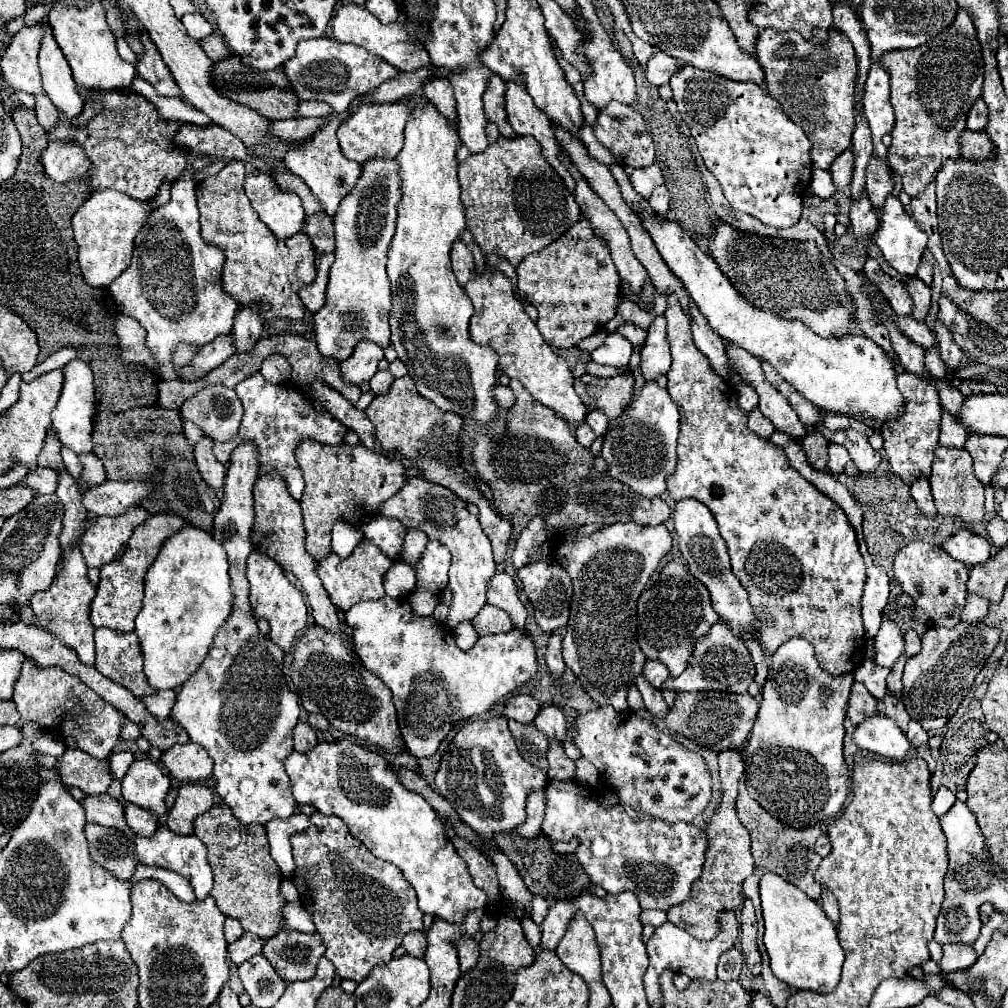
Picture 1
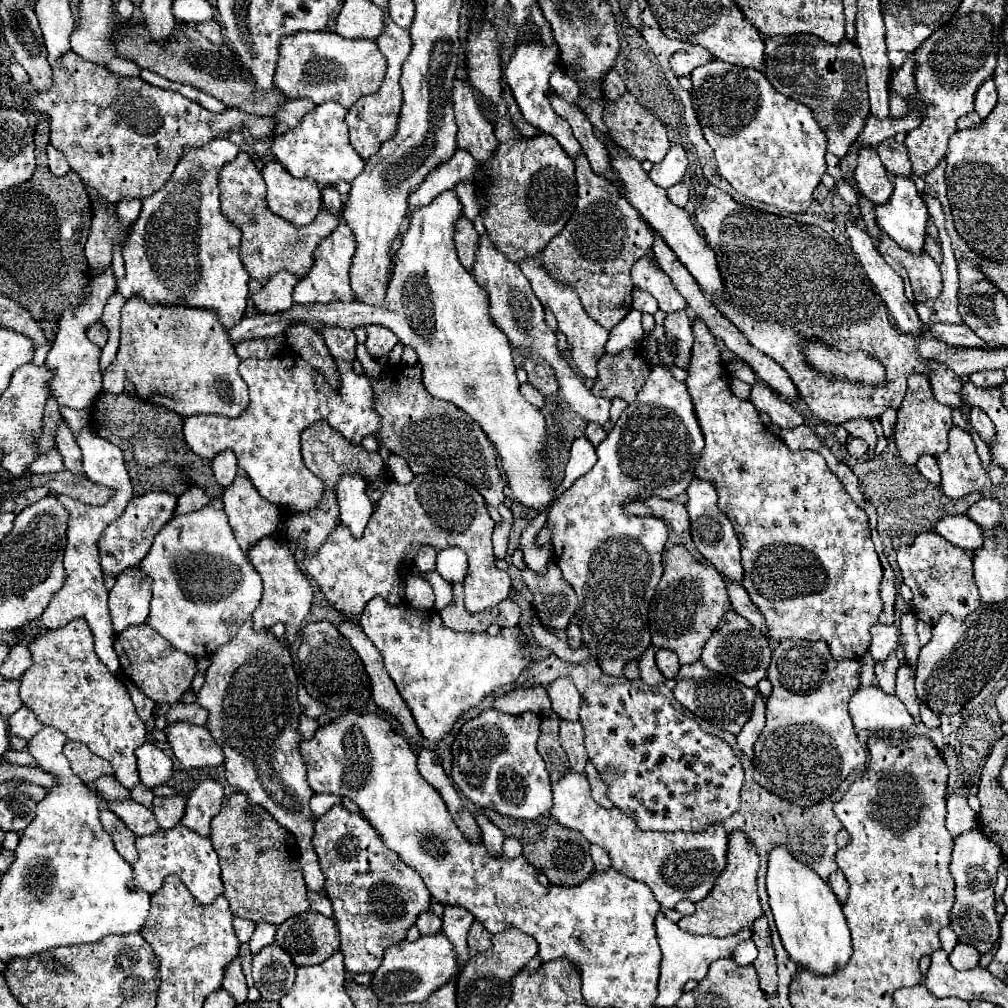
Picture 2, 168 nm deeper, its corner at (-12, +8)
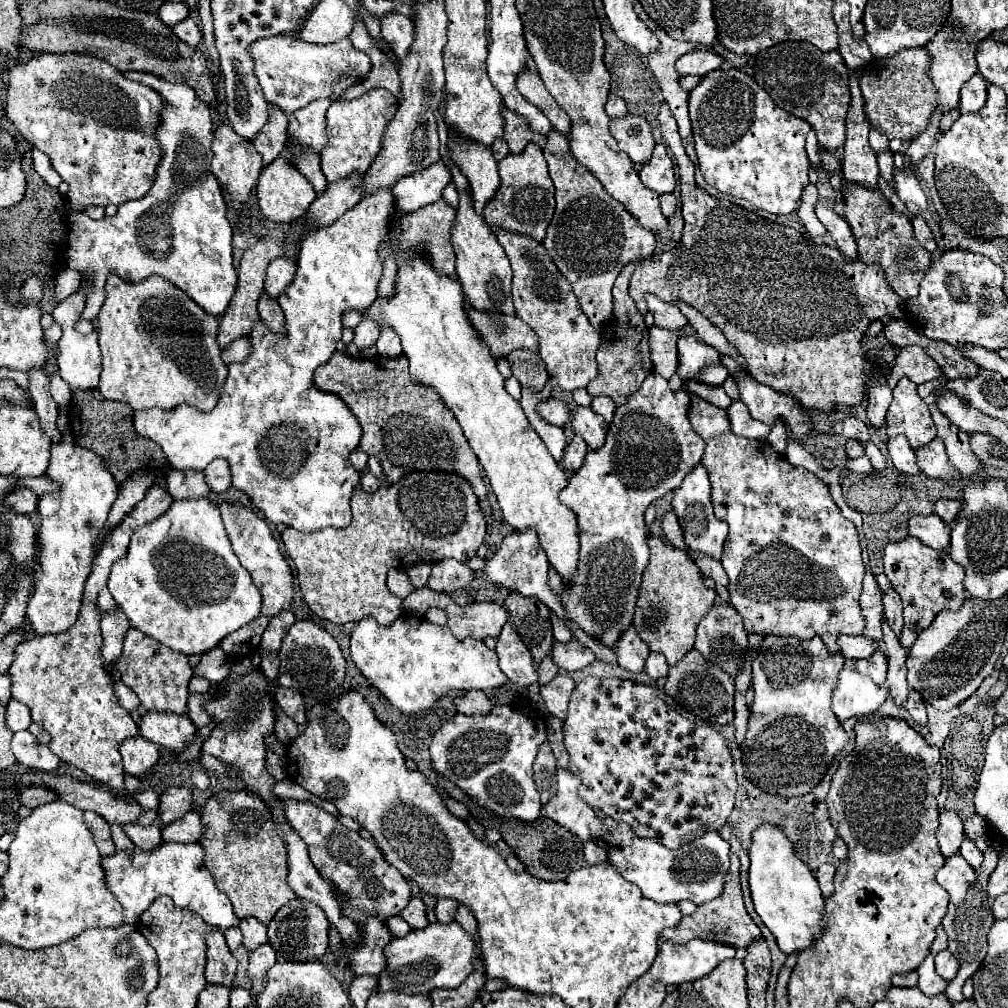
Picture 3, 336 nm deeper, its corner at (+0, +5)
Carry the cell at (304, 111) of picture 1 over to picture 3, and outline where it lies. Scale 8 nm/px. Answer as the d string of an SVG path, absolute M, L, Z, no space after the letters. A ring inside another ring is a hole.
M270 107L268 123L254 139L254 147L264 157L264 165L274 161L280 155L282 143L284 143L284 123L288 121L288 115L280 107Z

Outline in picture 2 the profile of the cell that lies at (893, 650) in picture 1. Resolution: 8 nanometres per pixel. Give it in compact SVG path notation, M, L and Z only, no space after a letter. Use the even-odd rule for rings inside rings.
M876 624L872 626L870 634L872 634L870 654L874 656L876 662L884 662L898 648L898 628L894 624L890 626Z

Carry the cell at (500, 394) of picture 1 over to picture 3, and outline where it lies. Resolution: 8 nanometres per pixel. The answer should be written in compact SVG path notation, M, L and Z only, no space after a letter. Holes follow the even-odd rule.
M556 399L540 401L540 403L536 405L536 413L538 413L544 421L548 421L548 423L552 423L552 425L558 425L558 427L562 427L562 425L570 419L568 407L566 407L562 401L556 401Z

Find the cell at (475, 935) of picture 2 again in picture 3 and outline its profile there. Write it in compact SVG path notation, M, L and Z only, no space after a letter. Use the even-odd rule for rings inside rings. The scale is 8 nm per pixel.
M458 905L458 911L456 911L456 923L460 923L460 927L466 931L466 933L472 933L476 935L476 919L472 915L472 911L464 905Z

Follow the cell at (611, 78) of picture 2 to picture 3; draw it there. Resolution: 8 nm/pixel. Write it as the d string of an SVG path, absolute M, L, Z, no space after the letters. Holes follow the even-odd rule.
M610 93L608 103L606 103L606 113L608 113L608 117L620 117L620 115L624 115L626 113L624 99L618 97L618 95L614 95L614 93Z

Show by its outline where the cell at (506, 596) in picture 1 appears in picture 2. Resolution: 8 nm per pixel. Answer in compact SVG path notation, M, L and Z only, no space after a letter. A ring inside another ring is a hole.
M532 616L532 636L534 640L542 646L542 648L550 648L560 660L564 662L580 662L584 658L590 656L590 650L586 646L580 646L576 650L572 650L566 642L566 632L564 630L552 630L552 628L544 628L536 616Z

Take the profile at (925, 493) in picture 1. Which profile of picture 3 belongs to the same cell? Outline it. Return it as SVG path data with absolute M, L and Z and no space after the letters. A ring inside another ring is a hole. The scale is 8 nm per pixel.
M896 437L892 441L888 441L888 453L890 453L890 459L894 463L894 467L900 471L900 473L906 473L906 475L916 475L920 469L916 465L916 457L914 457L914 451L910 449L908 441L904 437Z

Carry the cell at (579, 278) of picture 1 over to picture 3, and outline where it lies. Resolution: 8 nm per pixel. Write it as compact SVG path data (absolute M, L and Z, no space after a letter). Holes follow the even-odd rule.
M556 131L548 135L544 157L556 187L556 213L542 243L554 265L570 281L582 313L602 333L604 325L612 321L612 285L618 273L626 263L654 253L654 233L638 225L624 205L610 197L600 181L572 157L570 143L564 135Z

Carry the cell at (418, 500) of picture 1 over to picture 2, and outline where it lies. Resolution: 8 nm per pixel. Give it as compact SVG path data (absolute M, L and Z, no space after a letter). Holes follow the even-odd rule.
M420 474L410 484L398 484L388 482L386 492L382 498L374 504L372 518L362 534L362 538L352 538L348 526L342 522L332 530L332 536L326 538L324 546L318 548L316 554L304 552L304 566L306 572L316 580L320 586L320 592L326 596L326 600L348 618L360 616L368 600L374 596L382 596L388 604L398 606L404 602L404 580L406 580L406 568L414 566L414 552L418 552L422 546L432 546L436 552L458 546L468 556L468 576L464 578L464 604L466 610L476 614L482 610L488 610L496 606L498 602L508 598L510 592L510 576L508 572L502 572L496 568L496 558L492 552L492 532L494 532L494 520L490 518L486 510L486 502L480 496L476 488L466 484L460 478L454 476L440 476L440 474Z

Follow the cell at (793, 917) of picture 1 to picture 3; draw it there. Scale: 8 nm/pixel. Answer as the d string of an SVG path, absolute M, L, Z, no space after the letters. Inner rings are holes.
M760 825L750 845L750 891L754 909L776 937L782 953L792 955L812 949L822 933L824 897L812 871L794 855L792 843L774 825Z

